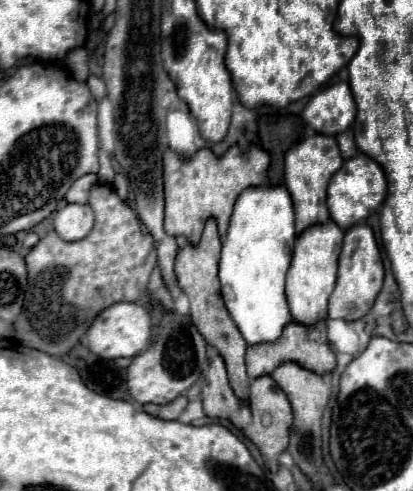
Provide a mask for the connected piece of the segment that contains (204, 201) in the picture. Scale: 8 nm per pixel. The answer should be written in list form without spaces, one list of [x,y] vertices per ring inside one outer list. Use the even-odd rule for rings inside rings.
[[[232,145],[224,155],[216,155],[212,149],[204,147],[192,157],[180,157],[172,149],[162,151],[164,163],[164,227],[170,235],[182,235],[192,243],[198,243],[204,223],[208,217],[216,217],[220,235],[226,233],[228,221],[236,197],[252,185],[262,185],[270,155],[258,145]]]

